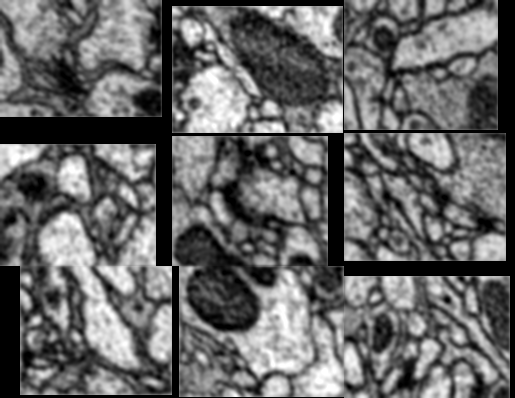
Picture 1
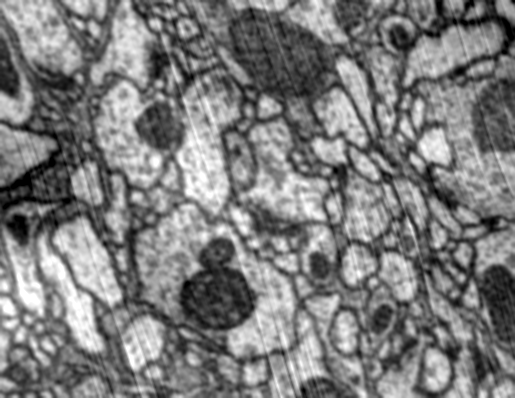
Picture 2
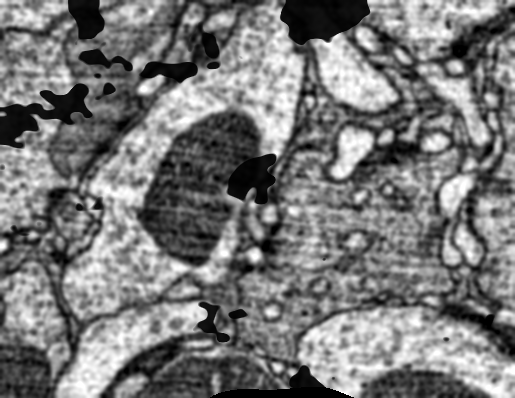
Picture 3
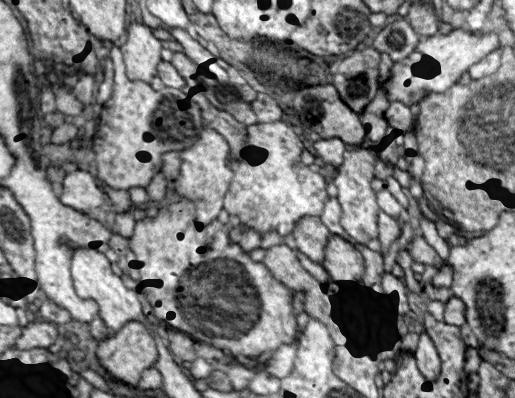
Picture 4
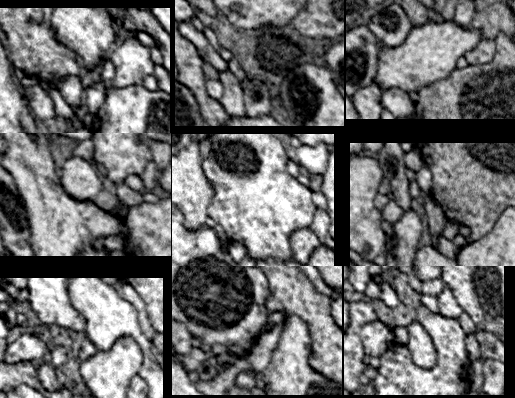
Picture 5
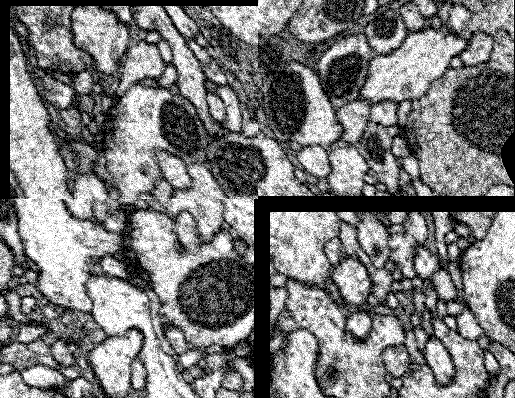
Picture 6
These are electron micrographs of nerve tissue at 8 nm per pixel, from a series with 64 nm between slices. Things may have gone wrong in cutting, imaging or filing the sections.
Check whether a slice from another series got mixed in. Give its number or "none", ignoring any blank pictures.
3

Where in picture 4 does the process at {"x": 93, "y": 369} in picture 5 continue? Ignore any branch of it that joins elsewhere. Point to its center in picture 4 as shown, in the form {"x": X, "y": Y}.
{"x": 125, "y": 356}

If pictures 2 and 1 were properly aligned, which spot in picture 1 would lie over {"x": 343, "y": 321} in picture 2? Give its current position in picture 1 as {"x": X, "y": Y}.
{"x": 345, "y": 344}

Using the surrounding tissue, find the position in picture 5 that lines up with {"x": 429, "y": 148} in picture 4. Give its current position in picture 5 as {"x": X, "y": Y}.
{"x": 439, "y": 153}

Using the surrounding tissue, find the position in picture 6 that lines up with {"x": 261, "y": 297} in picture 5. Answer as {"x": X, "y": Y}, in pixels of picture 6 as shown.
{"x": 279, "y": 313}

